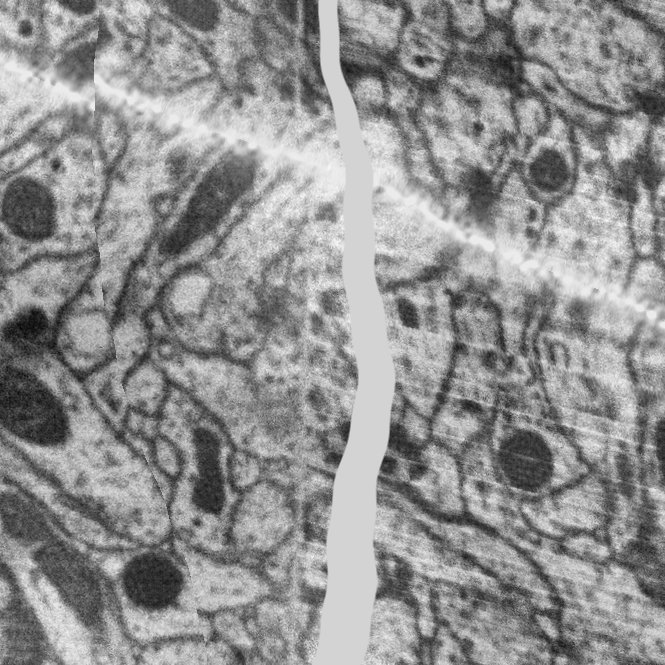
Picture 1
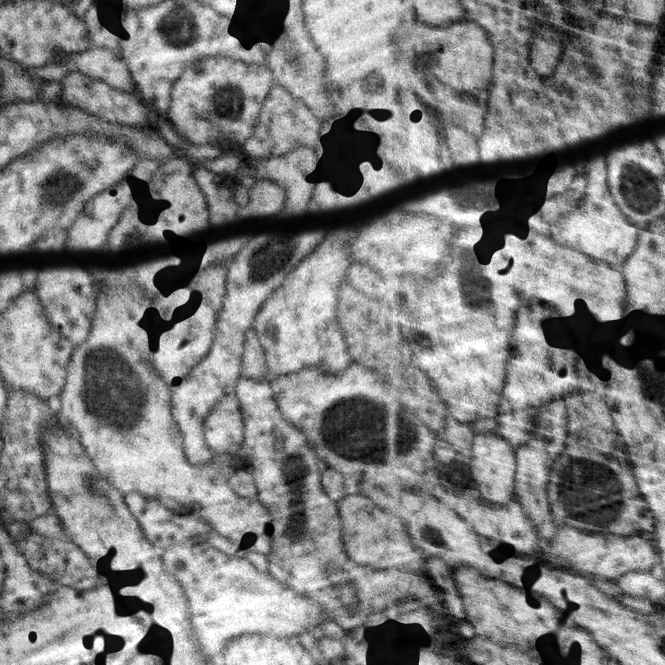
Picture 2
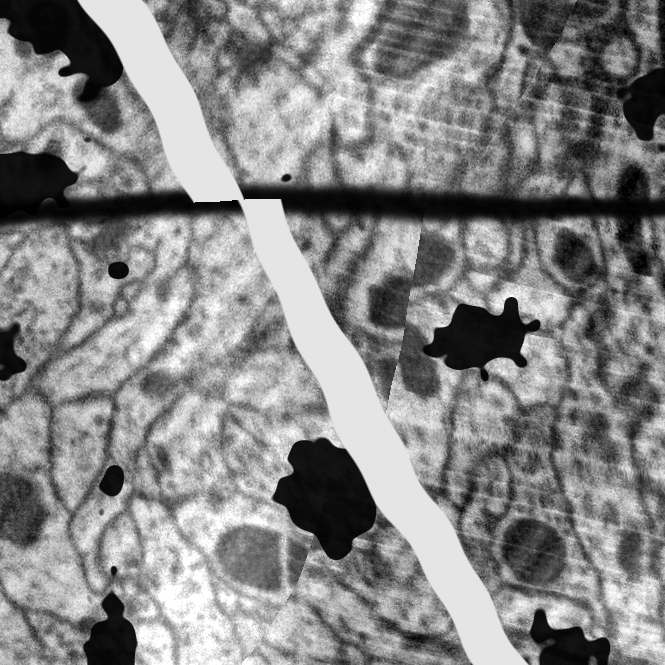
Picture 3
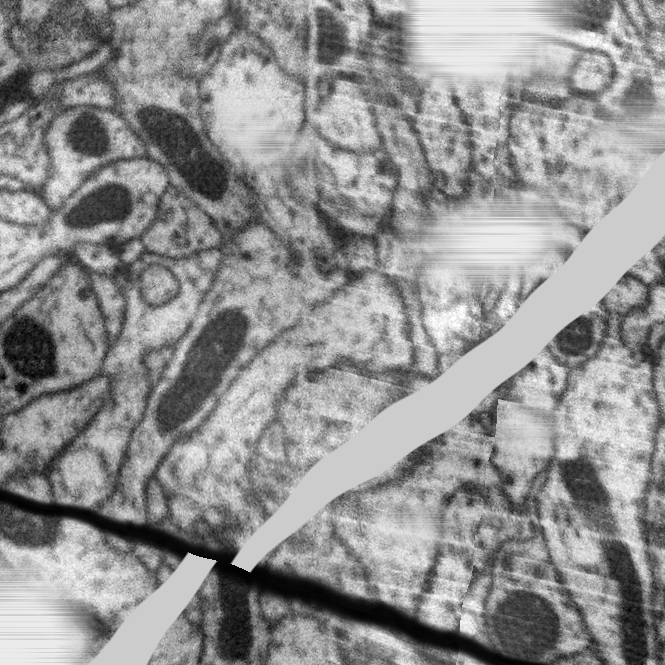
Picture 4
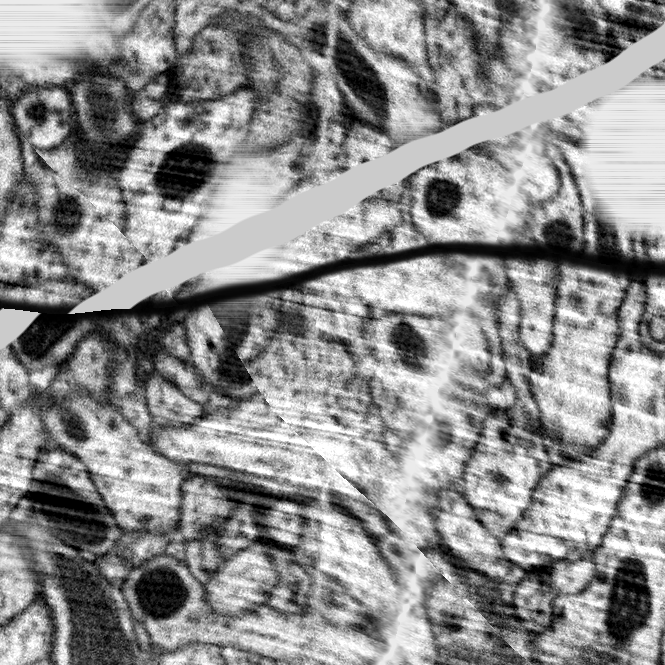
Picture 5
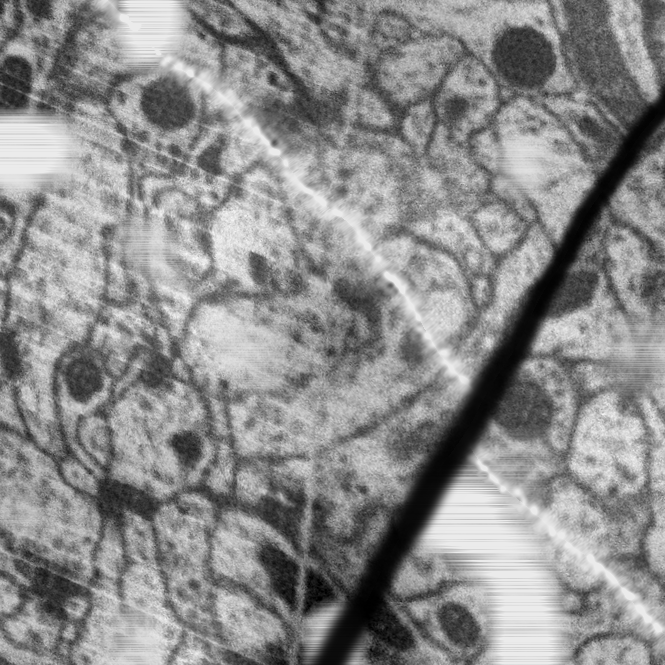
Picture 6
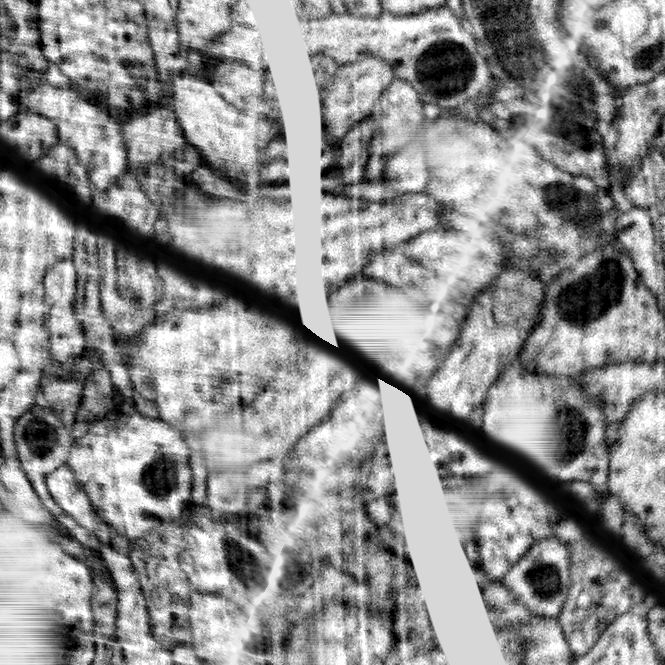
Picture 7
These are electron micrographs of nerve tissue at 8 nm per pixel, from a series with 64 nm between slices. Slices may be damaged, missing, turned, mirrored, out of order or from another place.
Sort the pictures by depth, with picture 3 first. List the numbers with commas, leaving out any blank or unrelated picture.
3, 2, 4, 1, 6, 7, 5

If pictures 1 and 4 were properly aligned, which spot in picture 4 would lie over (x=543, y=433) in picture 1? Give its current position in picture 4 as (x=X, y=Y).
(x=546, y=596)

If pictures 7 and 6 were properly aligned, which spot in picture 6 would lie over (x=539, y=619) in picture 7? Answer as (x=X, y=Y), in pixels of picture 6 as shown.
(x=446, y=654)

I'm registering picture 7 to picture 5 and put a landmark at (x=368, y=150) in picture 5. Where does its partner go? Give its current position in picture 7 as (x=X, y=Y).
(x=230, y=485)

